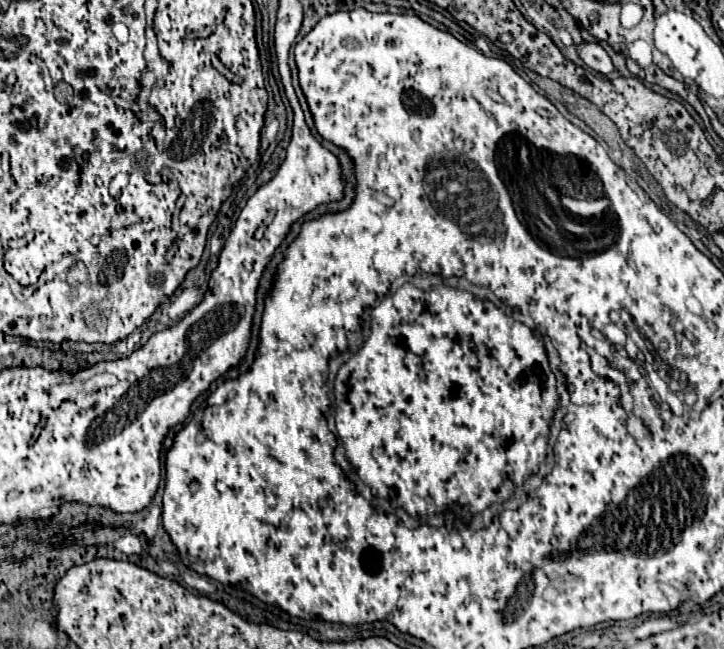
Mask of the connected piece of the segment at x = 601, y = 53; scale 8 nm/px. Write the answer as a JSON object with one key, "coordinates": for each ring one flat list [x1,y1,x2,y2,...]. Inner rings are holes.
{"coordinates":[[597,42,583,44,579,56,581,56,581,60,583,60,589,68,593,68,595,72,599,72,599,74,603,74,603,76,607,76,607,74,613,72,613,64,611,64,609,54,607,54]]}

